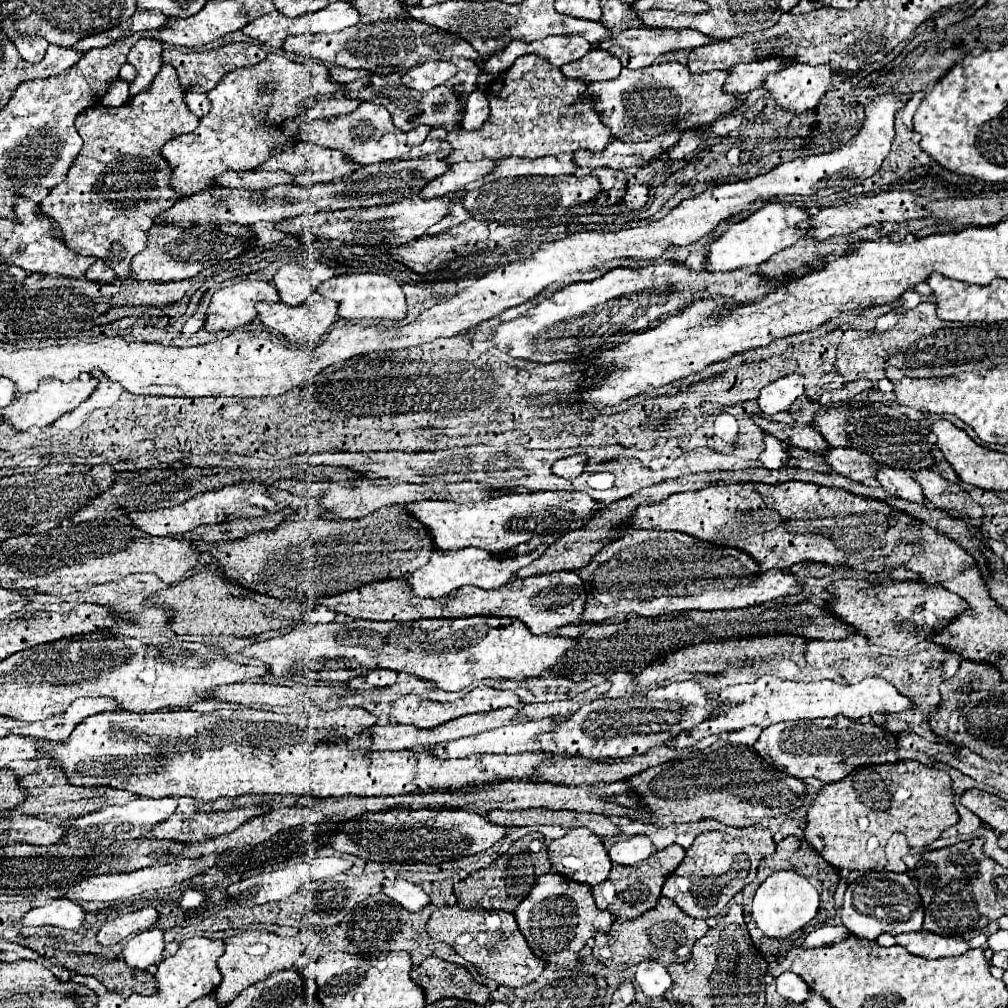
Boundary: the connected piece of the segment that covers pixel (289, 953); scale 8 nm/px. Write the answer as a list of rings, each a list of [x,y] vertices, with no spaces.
[[[244,930],[234,936],[228,936],[224,940],[224,944],[226,944],[226,950],[218,960],[222,982],[216,988],[216,998],[224,1006],[228,1002],[232,1002],[244,988],[252,986],[254,982],[266,980],[276,970],[292,968],[296,964],[296,960],[302,956],[302,952],[306,950],[302,934],[296,934],[292,938],[284,938],[284,936],[276,936],[268,930]]]

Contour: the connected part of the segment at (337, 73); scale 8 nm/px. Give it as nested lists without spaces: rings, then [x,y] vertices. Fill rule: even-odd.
[[[330,68],[330,78],[338,80],[338,82],[352,82],[352,80],[358,80],[362,76],[368,76],[368,74],[374,74],[370,70],[350,70],[350,68]]]

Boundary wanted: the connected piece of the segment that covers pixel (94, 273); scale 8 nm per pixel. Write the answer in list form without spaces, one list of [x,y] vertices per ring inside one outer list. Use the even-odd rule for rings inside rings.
[[[96,260],[96,262],[88,268],[86,278],[92,280],[92,282],[102,282],[102,284],[106,284],[106,282],[114,282],[114,280],[116,280],[116,272],[114,272],[112,268],[108,268],[108,264],[106,264],[104,260]]]

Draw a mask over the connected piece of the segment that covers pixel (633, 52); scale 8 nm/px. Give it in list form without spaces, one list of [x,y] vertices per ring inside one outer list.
[[[642,26],[642,28],[622,30],[620,34],[600,42],[598,48],[608,50],[610,54],[614,54],[622,62],[622,66],[636,70],[636,68],[644,68],[644,66],[654,64],[654,60],[660,54],[666,54],[666,52],[672,52],[672,50],[698,48],[698,46],[706,46],[706,44],[712,44],[712,42],[714,42],[712,36],[704,36],[698,30],[686,30],[686,28],[684,30],[674,30],[674,28],[648,28],[648,26]]]

